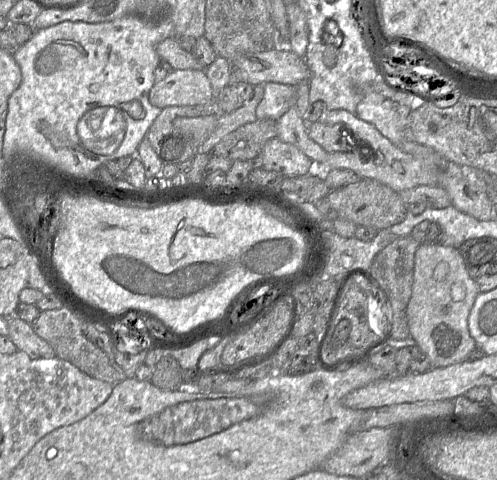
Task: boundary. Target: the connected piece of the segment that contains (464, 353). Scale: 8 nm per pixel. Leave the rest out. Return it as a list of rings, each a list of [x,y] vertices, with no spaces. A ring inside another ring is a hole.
[[[420,243],[414,255],[412,294],[406,316],[410,337],[426,354],[432,368],[462,362],[476,347],[469,333],[468,317],[479,293],[476,281],[467,272],[457,248]]]

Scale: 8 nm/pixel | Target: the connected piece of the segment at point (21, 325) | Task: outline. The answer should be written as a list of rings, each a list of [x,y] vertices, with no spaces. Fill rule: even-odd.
[[[15,314],[8,318],[8,337],[17,347],[31,358],[54,358],[55,352],[52,347],[38,336],[31,324],[17,317]]]

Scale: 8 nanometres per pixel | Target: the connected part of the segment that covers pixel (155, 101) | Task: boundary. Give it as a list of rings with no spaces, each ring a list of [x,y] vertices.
[[[173,69],[162,81],[155,82],[149,92],[150,103],[160,109],[204,104],[213,98],[205,69]]]

